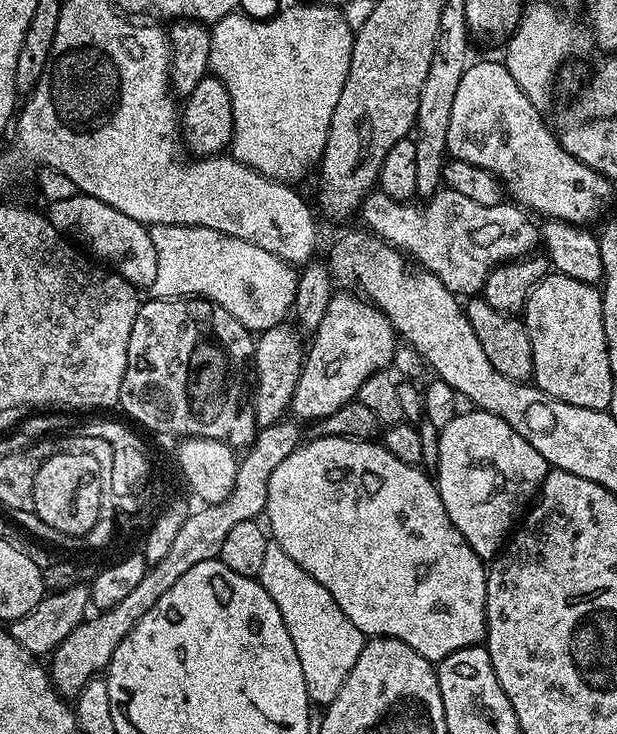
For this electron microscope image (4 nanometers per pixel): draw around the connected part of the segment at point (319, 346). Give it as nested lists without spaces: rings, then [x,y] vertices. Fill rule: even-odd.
[[[337,291],[332,295],[330,306],[326,306],[326,318],[311,335],[290,409],[297,421],[324,420],[334,410],[357,399],[362,382],[370,374],[385,371],[396,356],[398,337],[390,318],[363,295],[352,292]]]

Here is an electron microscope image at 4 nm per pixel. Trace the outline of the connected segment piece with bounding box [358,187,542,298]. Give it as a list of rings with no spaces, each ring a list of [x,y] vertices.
[[[441,187],[439,192],[427,197],[425,204],[428,205],[420,209],[416,202],[401,202],[373,190],[361,204],[358,216],[364,219],[363,227],[367,231],[401,253],[421,260],[423,271],[434,273],[457,297],[475,297],[498,265],[523,260],[541,247],[541,229],[515,202],[482,206],[454,190]]]

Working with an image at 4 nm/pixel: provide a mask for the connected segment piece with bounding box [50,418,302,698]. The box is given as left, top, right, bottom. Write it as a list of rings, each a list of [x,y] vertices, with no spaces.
[[[285,418],[279,424],[271,424],[265,428],[260,428],[256,433],[256,438],[239,457],[236,465],[236,478],[234,490],[228,497],[217,504],[204,504],[200,509],[189,511],[186,522],[182,530],[174,538],[174,543],[170,546],[166,558],[162,562],[151,565],[148,573],[118,602],[118,606],[105,608],[99,614],[91,618],[85,618],[78,627],[71,632],[63,642],[56,647],[56,651],[51,653],[50,675],[52,683],[56,685],[56,691],[61,697],[74,698],[84,689],[91,680],[97,679],[107,669],[108,664],[114,658],[114,650],[142,622],[146,615],[146,610],[186,574],[186,570],[191,570],[198,566],[198,562],[217,559],[222,550],[222,541],[230,534],[230,529],[238,526],[238,522],[256,520],[265,515],[268,507],[268,491],[270,490],[270,474],[282,462],[282,458],[290,458],[290,454],[299,448],[302,443],[300,437],[301,425],[295,419]]]

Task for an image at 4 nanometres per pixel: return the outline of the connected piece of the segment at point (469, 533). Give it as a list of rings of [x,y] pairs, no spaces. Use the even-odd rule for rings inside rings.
[[[461,411],[454,422],[439,429],[439,433],[440,457],[434,469],[434,483],[440,491],[442,506],[446,506],[462,538],[470,542],[474,554],[478,554],[485,562],[491,561],[503,549],[513,531],[512,516],[519,517],[529,507],[530,501],[537,495],[540,485],[548,475],[550,466],[544,461],[542,454],[538,454],[538,450],[534,450],[534,446],[530,446],[530,442],[526,442],[522,434],[518,434],[518,430],[489,412]]]

